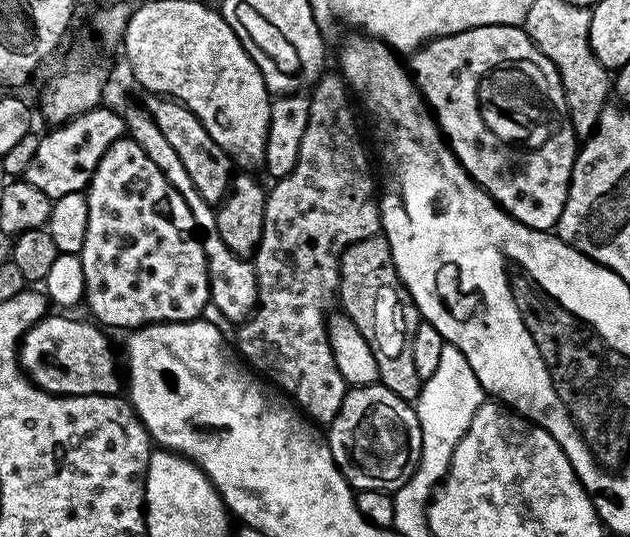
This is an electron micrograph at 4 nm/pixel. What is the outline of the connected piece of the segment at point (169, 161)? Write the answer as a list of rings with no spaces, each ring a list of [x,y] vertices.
[[[118,95],[111,97],[109,106],[119,112],[122,120],[126,122],[129,138],[137,141],[140,147],[148,153],[148,157],[152,157],[152,161],[156,161],[156,165],[164,173],[167,181],[184,197],[188,209],[192,209],[192,217],[197,230],[202,233],[209,231],[207,235],[201,236],[201,241],[202,248],[206,253],[206,264],[210,277],[210,303],[216,309],[220,309],[220,313],[224,313],[224,317],[228,317],[228,321],[232,321],[235,325],[247,322],[258,305],[258,278],[254,272],[253,262],[249,258],[232,253],[232,249],[228,249],[228,245],[224,245],[224,240],[220,237],[216,227],[215,208],[208,201],[204,201],[204,197],[200,197],[200,193],[196,193],[196,185],[192,185],[192,177],[188,177],[188,169],[184,169],[184,164],[181,163],[176,149],[172,149],[168,137],[164,137],[164,133],[160,133],[160,125],[156,125],[149,110],[145,106],[126,107],[125,101]]]

